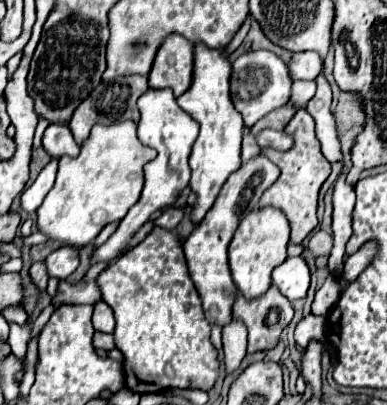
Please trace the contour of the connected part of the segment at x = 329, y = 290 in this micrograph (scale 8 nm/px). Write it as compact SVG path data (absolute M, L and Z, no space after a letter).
M328 276L328 280L324 282L324 286L316 292L314 302L312 302L312 314L320 314L326 316L330 312L330 308L338 302L340 296L340 288L334 282L334 276Z

